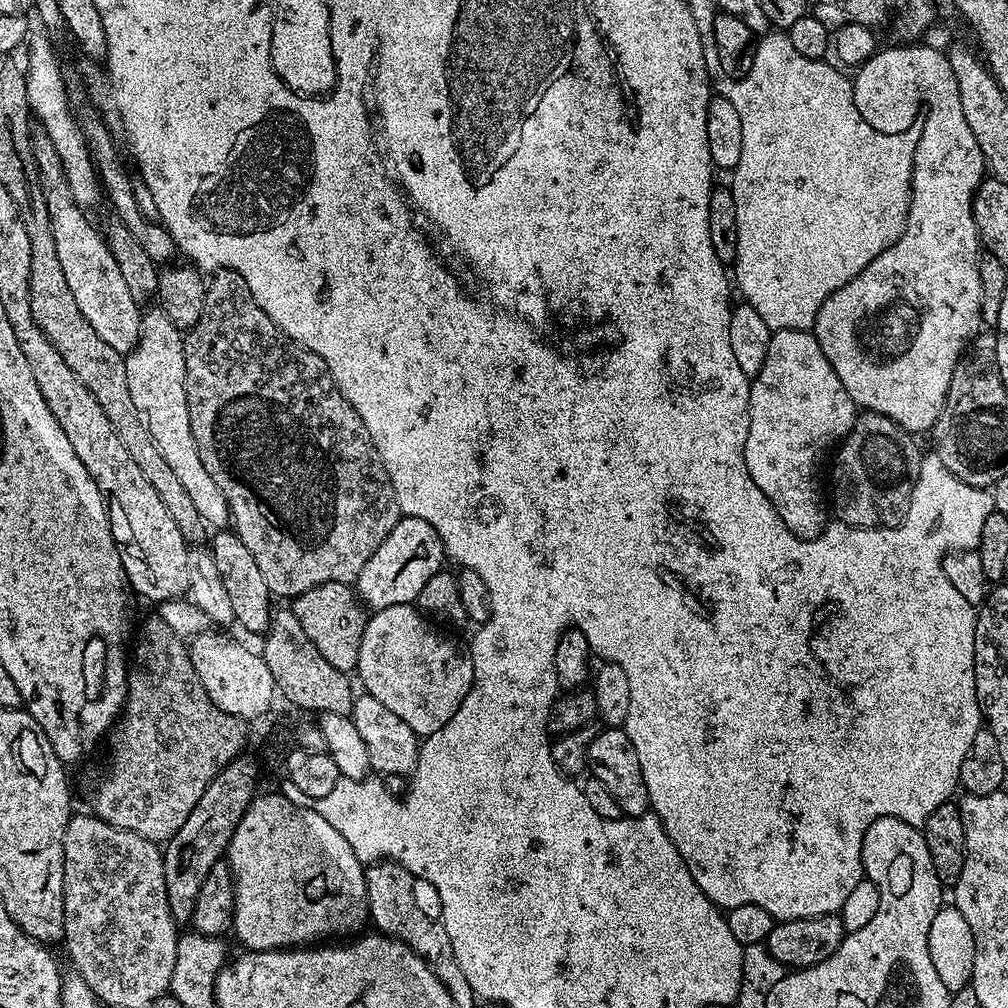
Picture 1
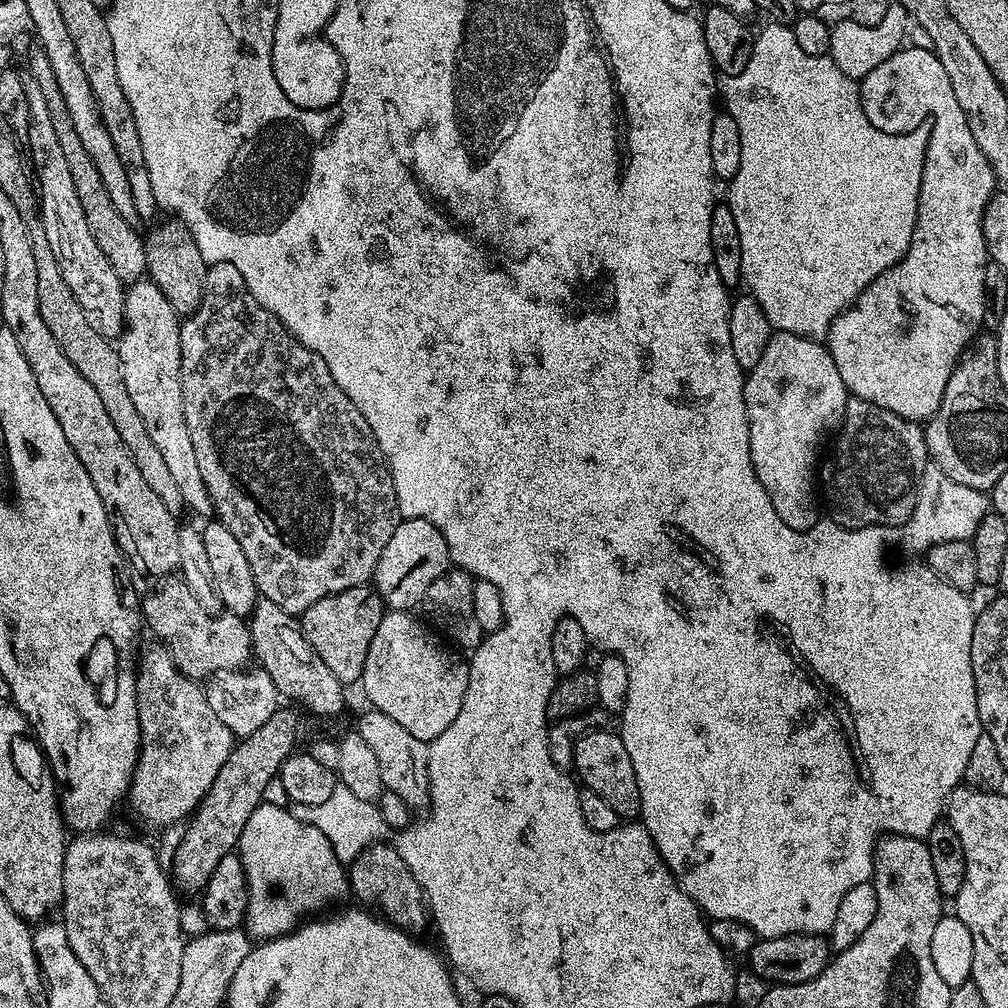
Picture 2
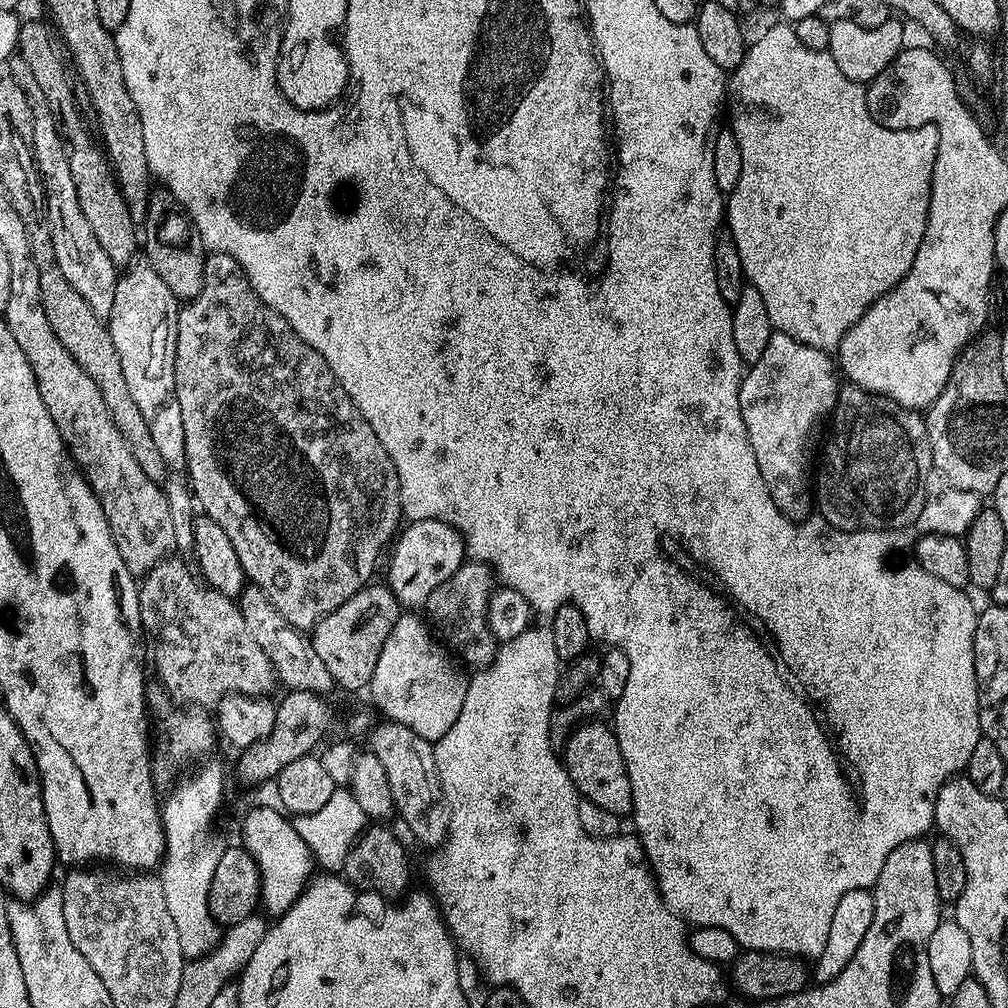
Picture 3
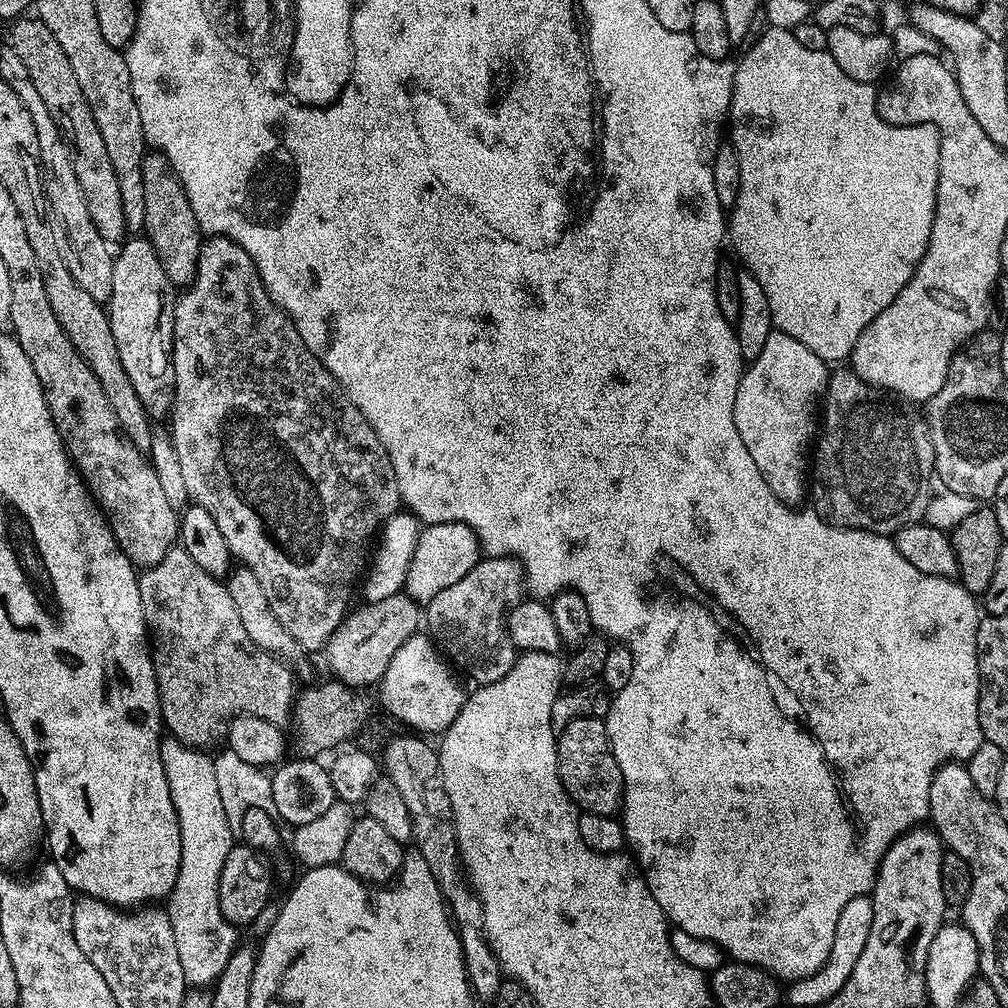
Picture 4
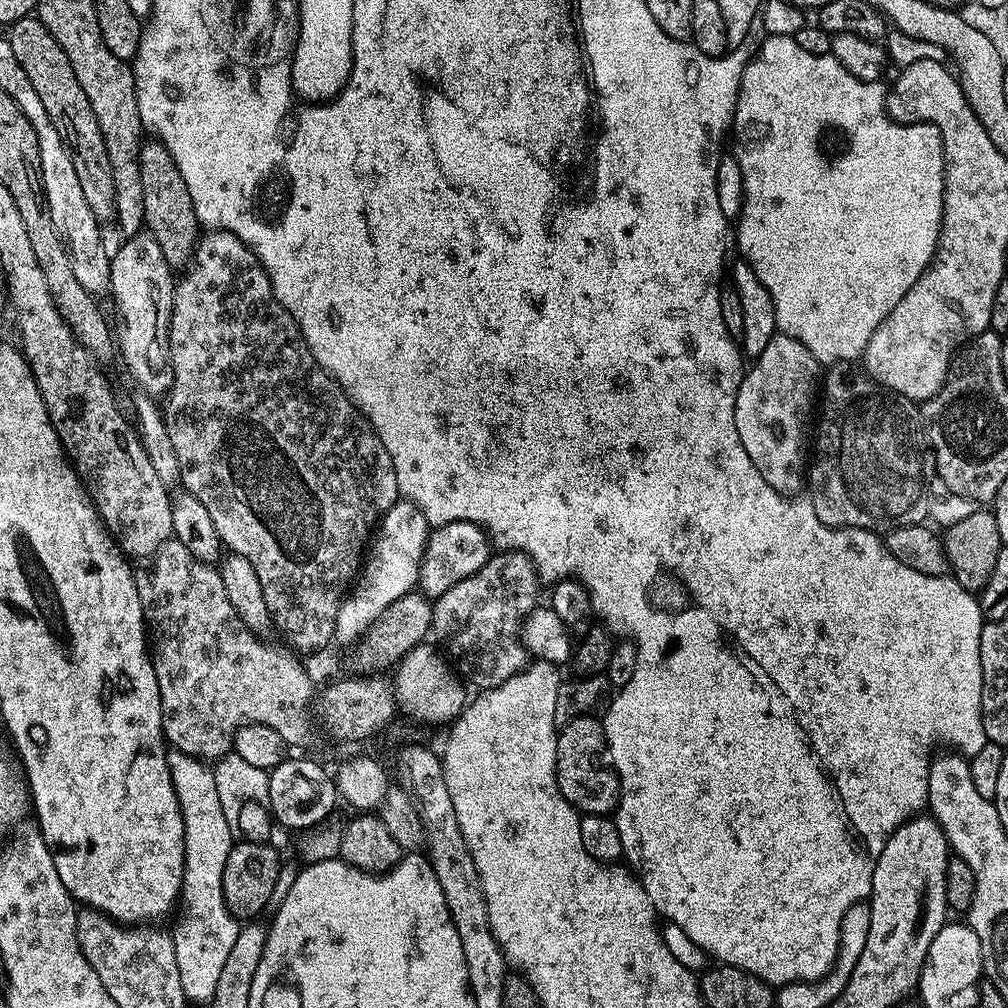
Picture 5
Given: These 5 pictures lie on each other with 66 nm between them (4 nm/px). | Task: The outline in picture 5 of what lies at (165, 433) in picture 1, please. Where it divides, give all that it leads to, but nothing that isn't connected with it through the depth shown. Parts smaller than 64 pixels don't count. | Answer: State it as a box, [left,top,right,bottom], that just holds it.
[110,230,174,398]

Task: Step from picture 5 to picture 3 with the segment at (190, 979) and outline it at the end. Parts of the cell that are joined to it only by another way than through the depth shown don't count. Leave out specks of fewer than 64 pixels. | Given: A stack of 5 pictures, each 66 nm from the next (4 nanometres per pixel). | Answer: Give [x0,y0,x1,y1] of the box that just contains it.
[158,760,224,960]

